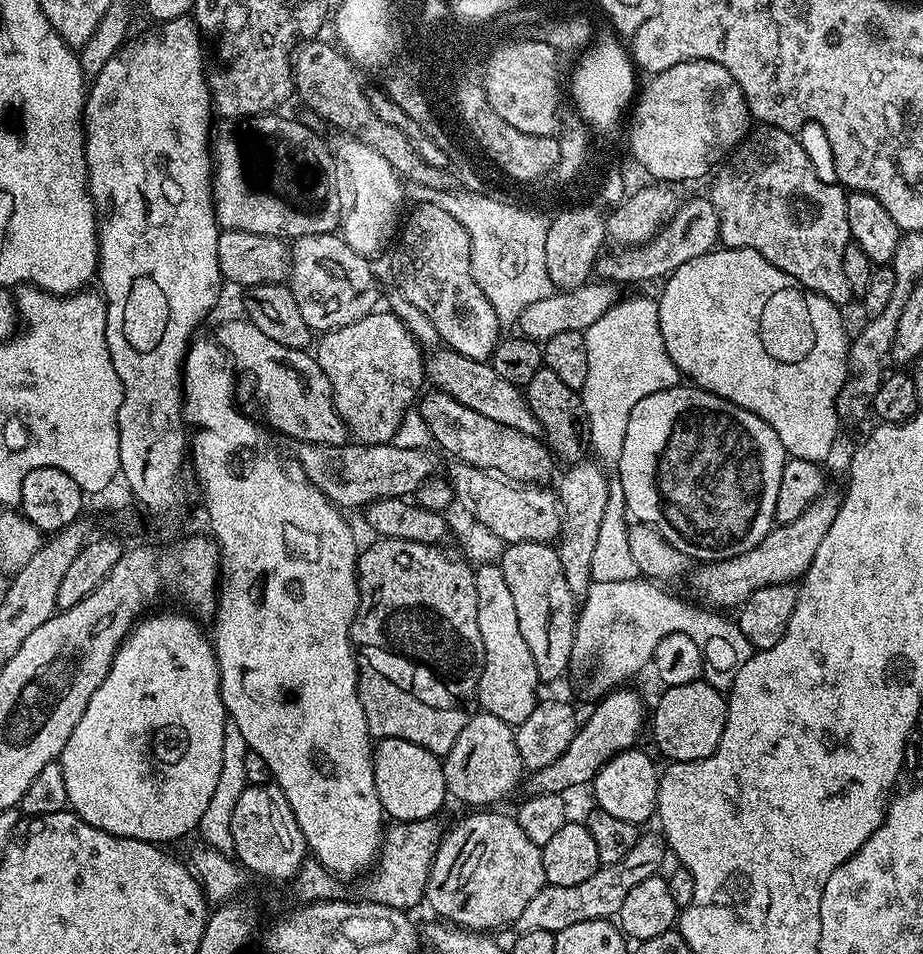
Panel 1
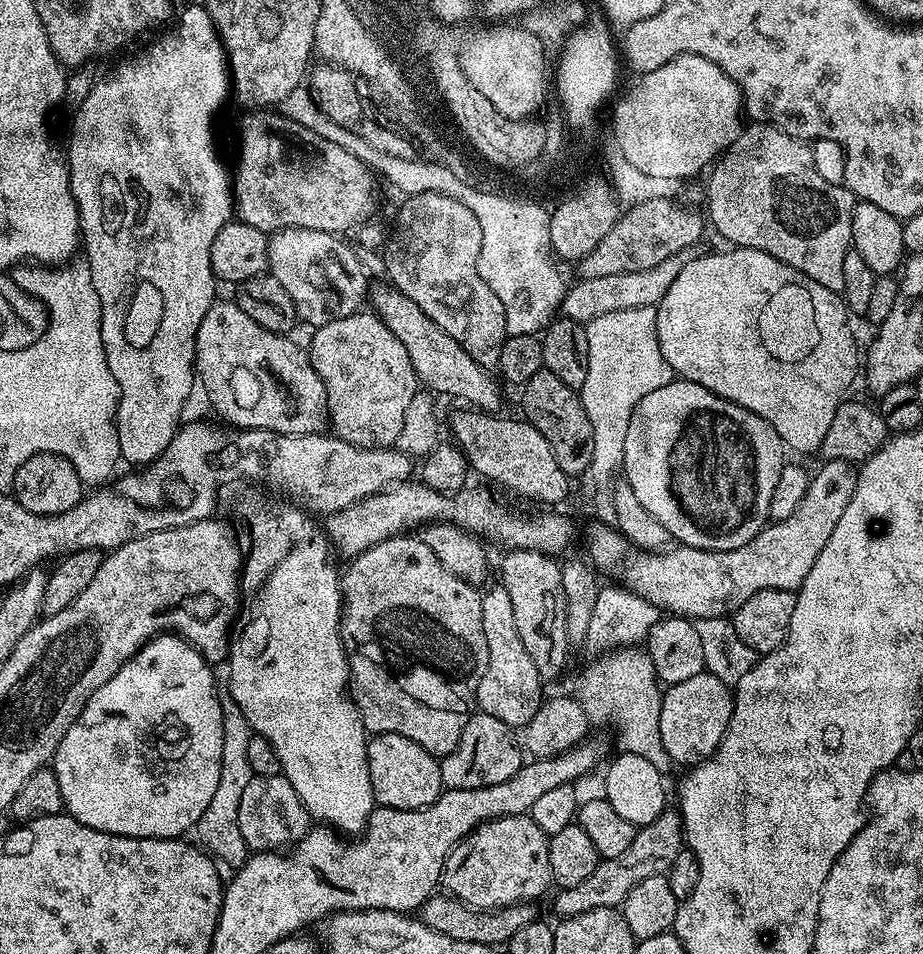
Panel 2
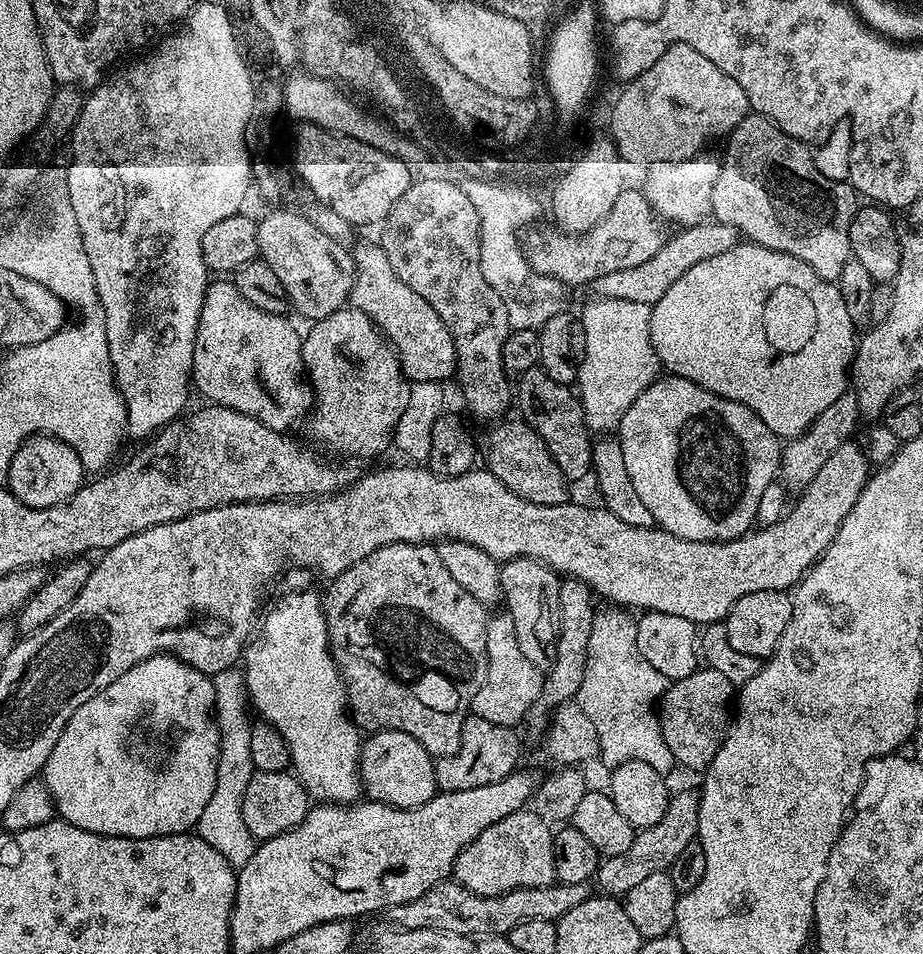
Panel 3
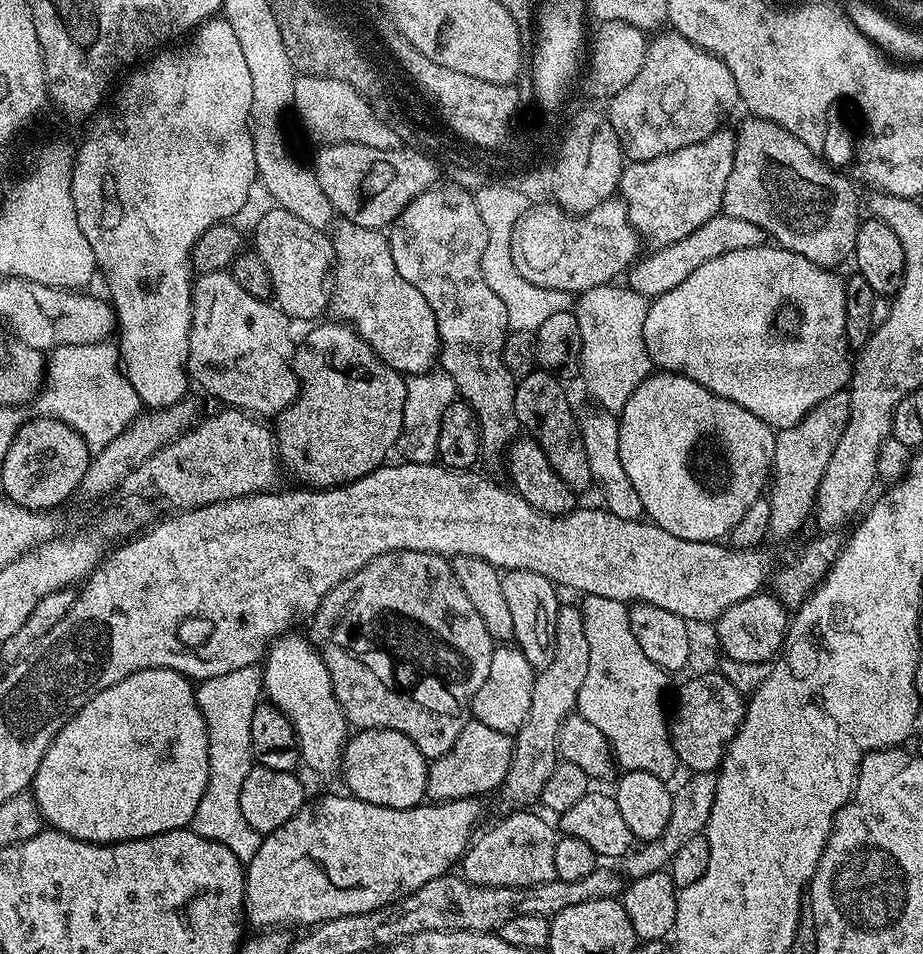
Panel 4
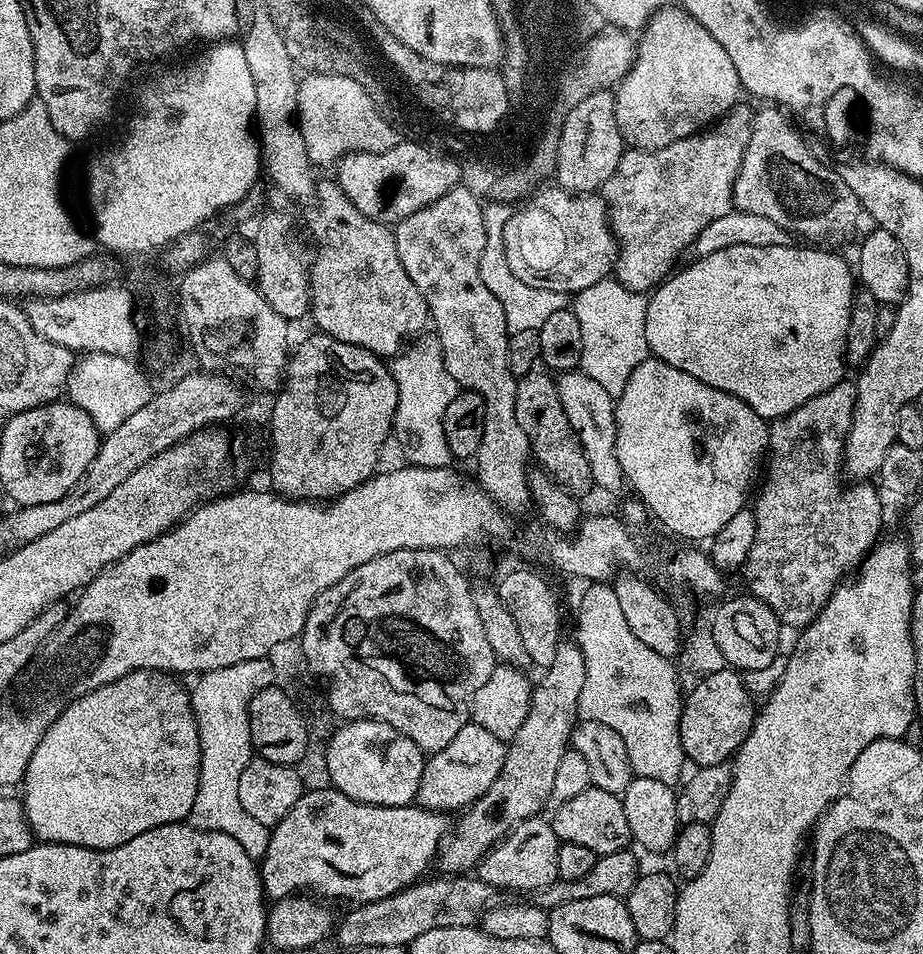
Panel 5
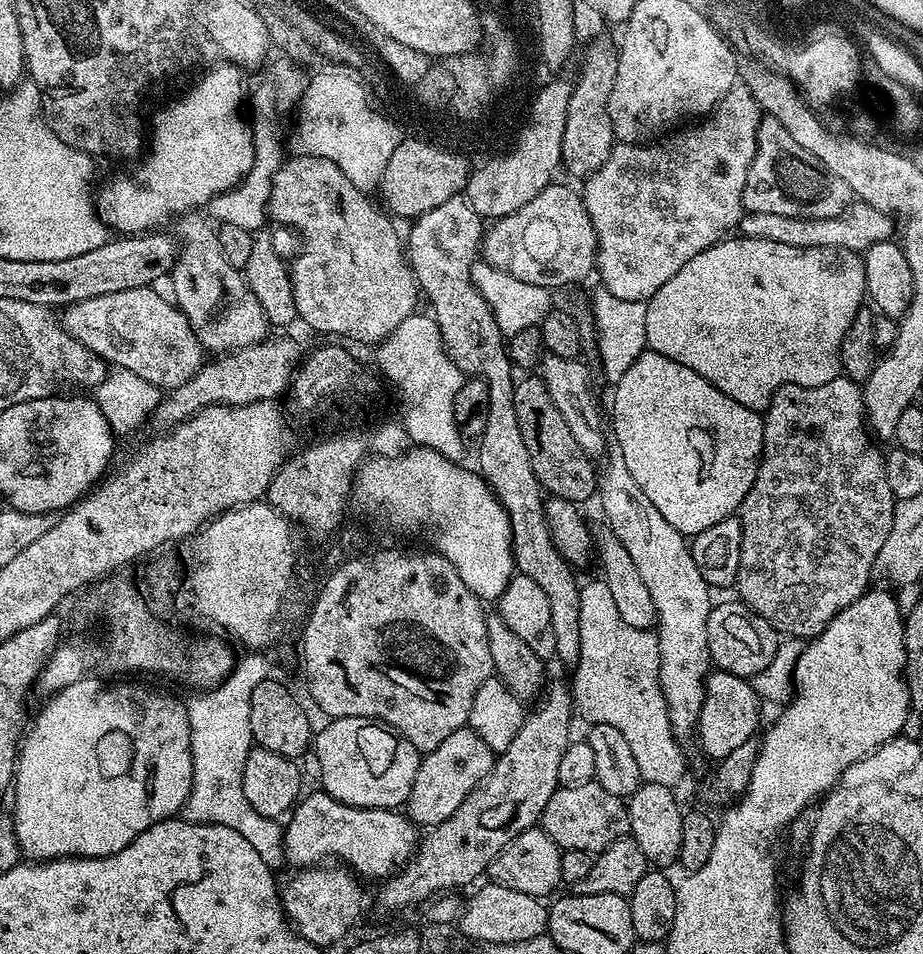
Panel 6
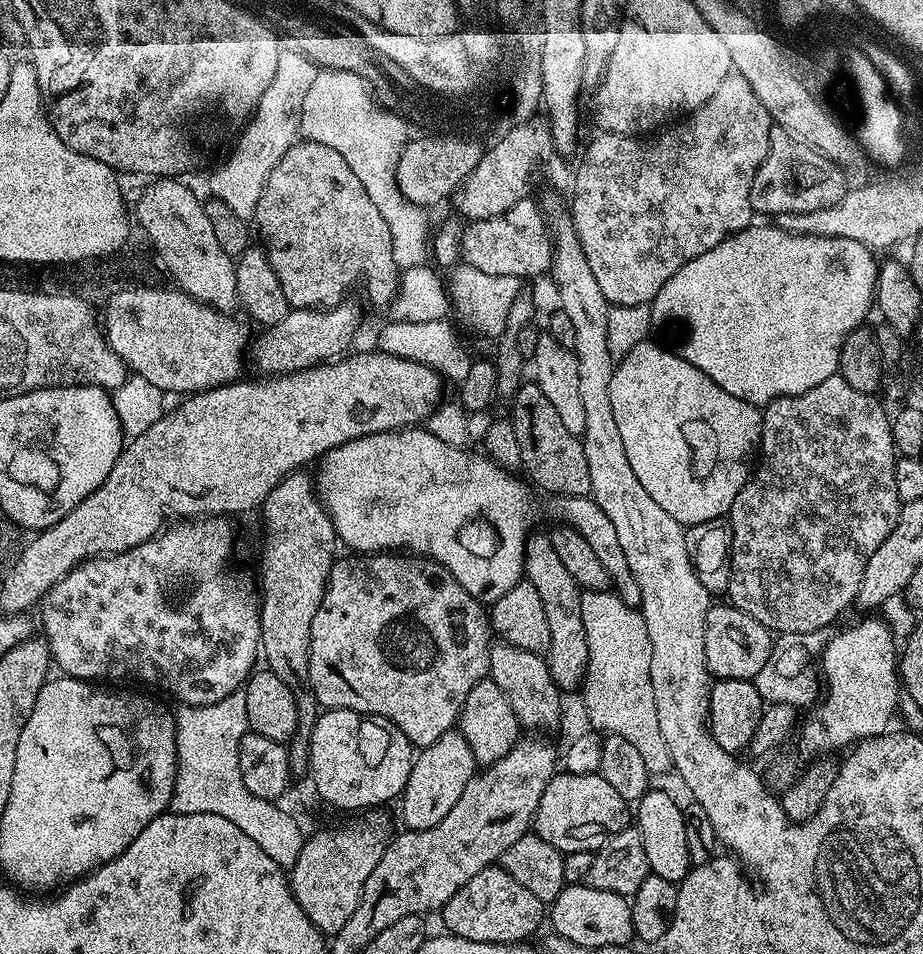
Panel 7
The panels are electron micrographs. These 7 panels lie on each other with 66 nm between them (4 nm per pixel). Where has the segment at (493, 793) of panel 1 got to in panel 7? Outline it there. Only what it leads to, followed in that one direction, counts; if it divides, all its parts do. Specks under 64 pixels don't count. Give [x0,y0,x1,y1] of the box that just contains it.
[402,730,478,832]

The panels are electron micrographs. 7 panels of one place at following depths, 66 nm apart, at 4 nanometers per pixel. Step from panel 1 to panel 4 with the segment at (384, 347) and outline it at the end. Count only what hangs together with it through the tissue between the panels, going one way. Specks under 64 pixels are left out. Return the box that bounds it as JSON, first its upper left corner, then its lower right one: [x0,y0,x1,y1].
[274,322,406,490]

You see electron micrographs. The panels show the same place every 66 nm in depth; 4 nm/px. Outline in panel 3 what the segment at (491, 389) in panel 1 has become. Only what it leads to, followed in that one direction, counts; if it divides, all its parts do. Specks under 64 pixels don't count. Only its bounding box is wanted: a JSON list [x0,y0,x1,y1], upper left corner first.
[350,243,457,384]

